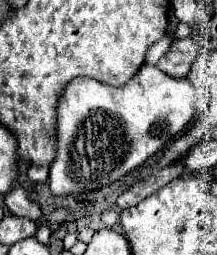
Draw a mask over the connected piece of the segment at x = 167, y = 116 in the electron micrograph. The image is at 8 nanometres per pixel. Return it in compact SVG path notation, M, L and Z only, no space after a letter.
M143 66L139 72L123 86L111 88L99 84L91 78L75 78L57 104L57 146L55 160L49 166L49 190L53 196L77 196L93 190L101 190L121 180L131 170L145 164L157 150L161 150L169 140L173 140L193 118L195 90L187 78L175 80L163 74L157 66Z

